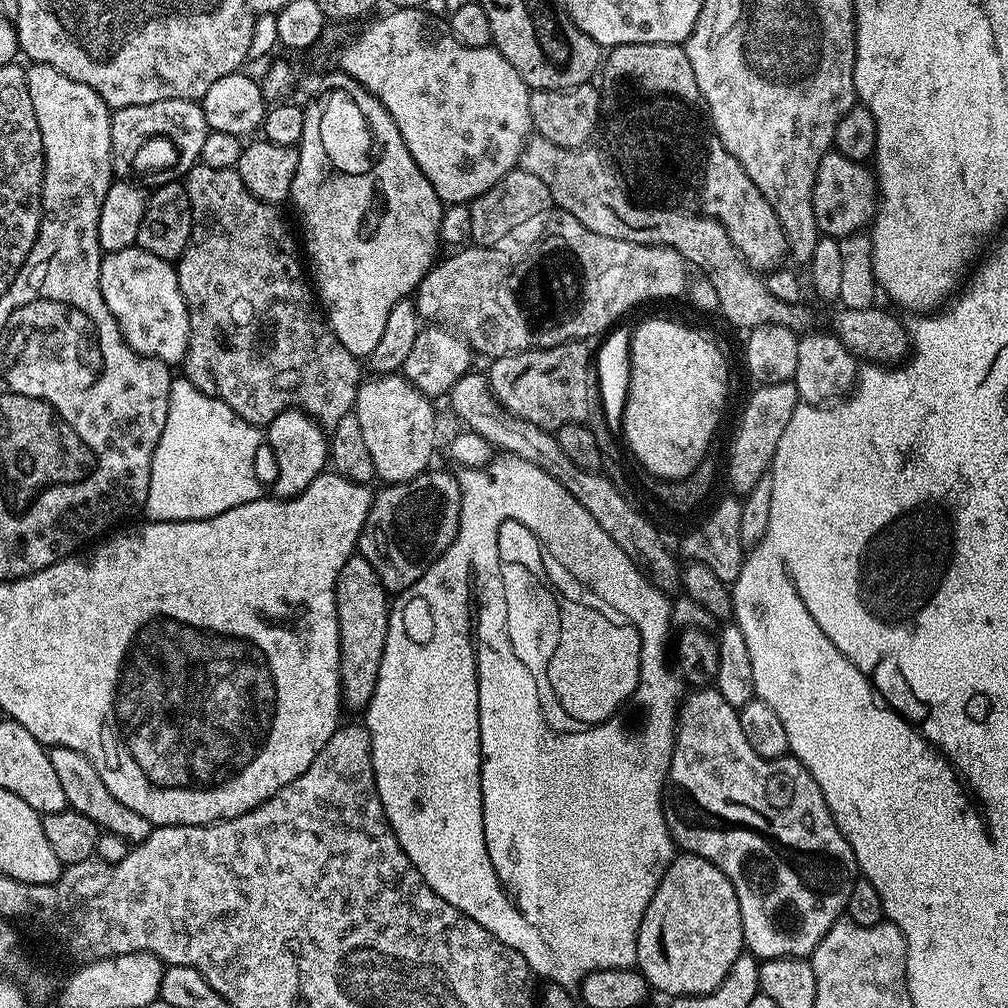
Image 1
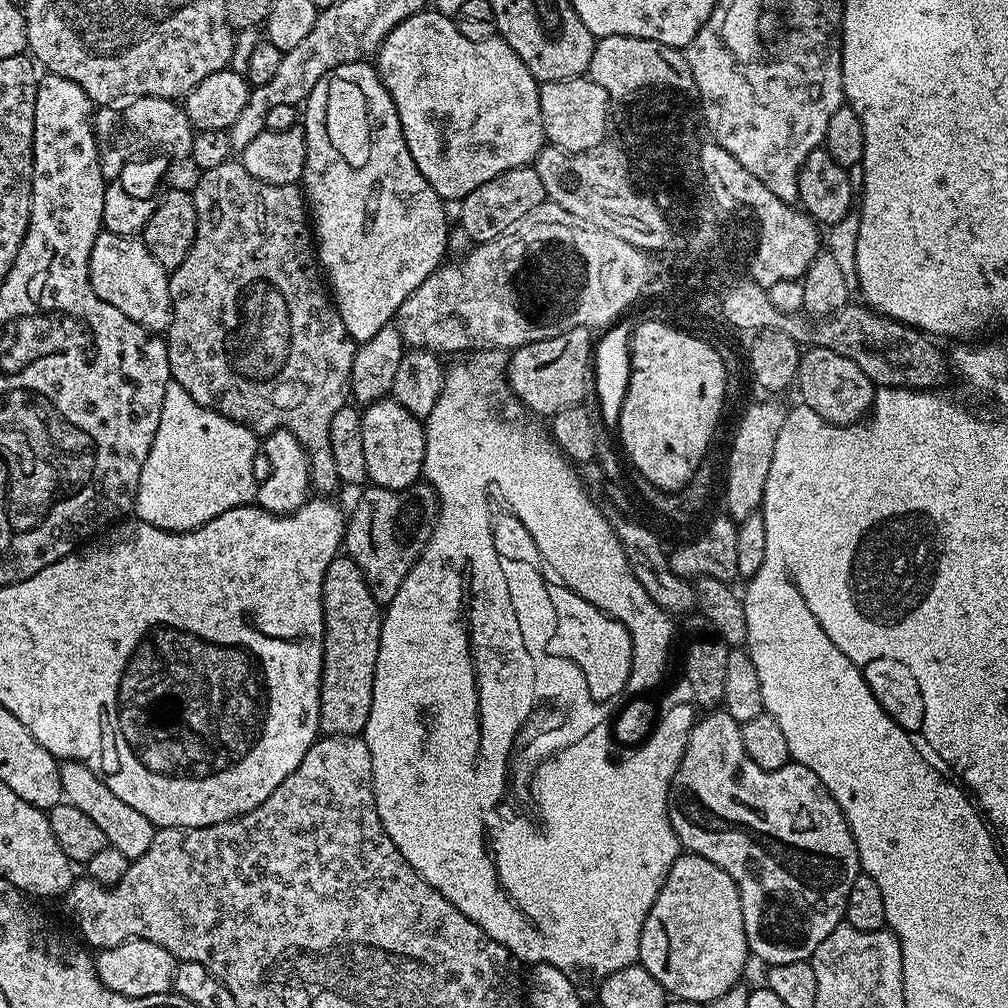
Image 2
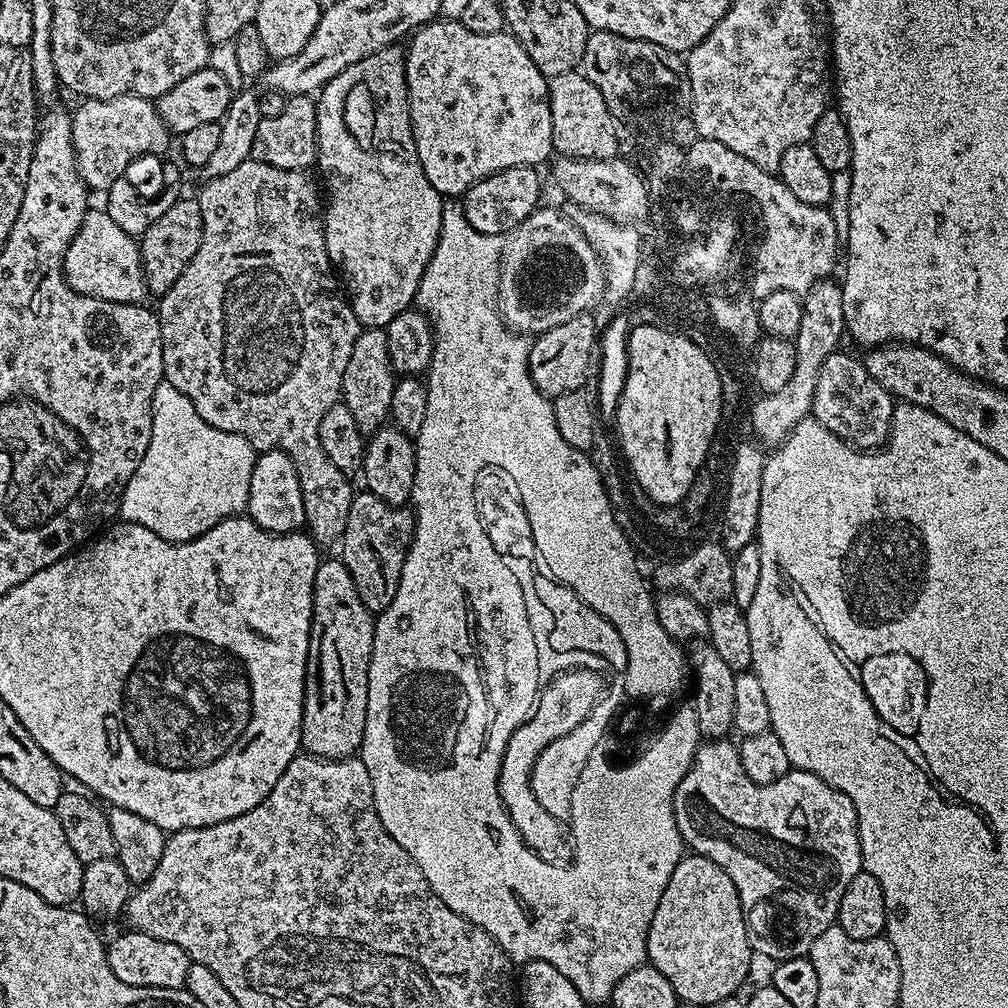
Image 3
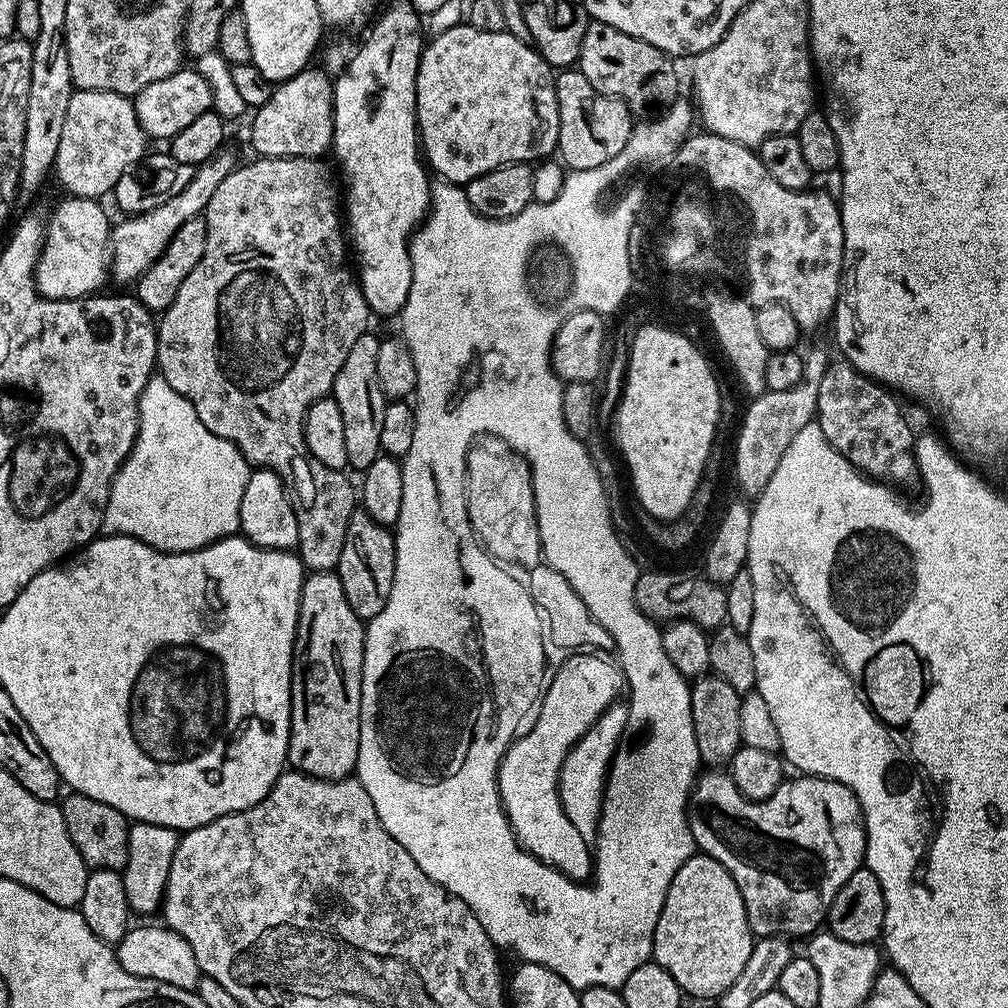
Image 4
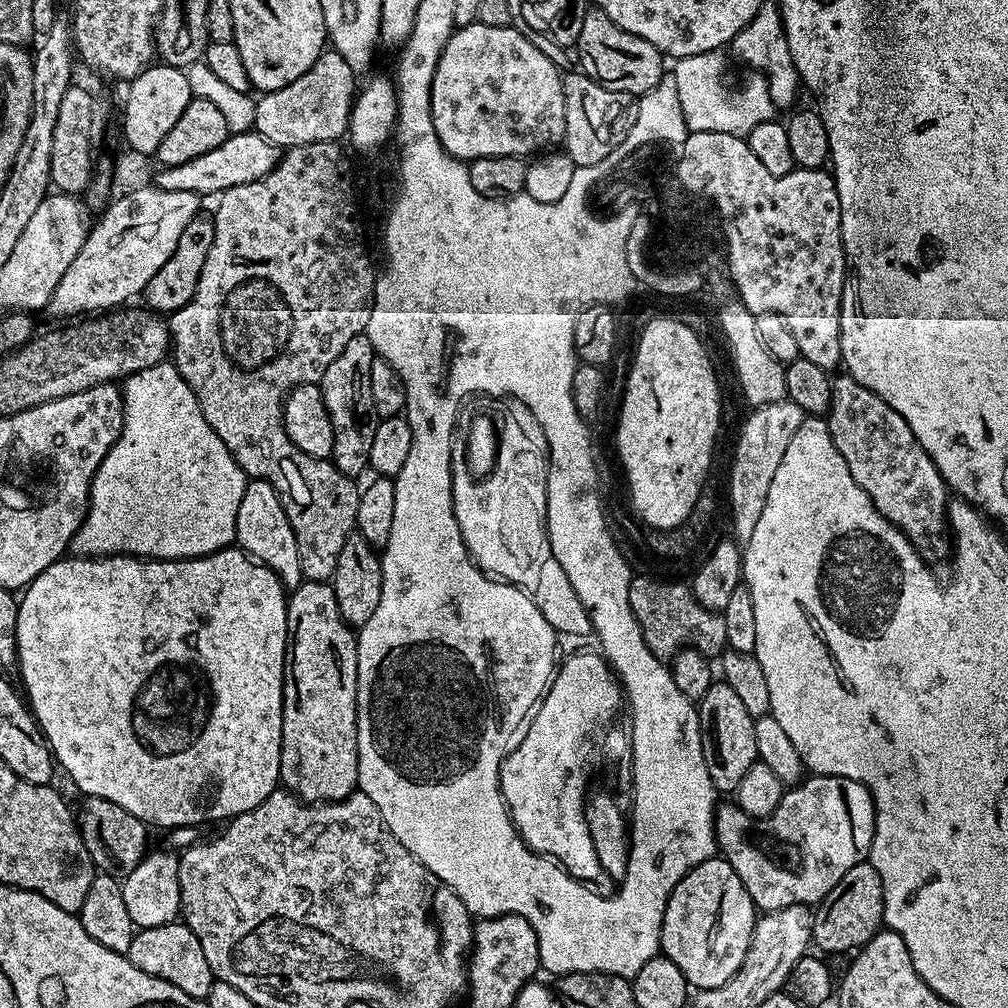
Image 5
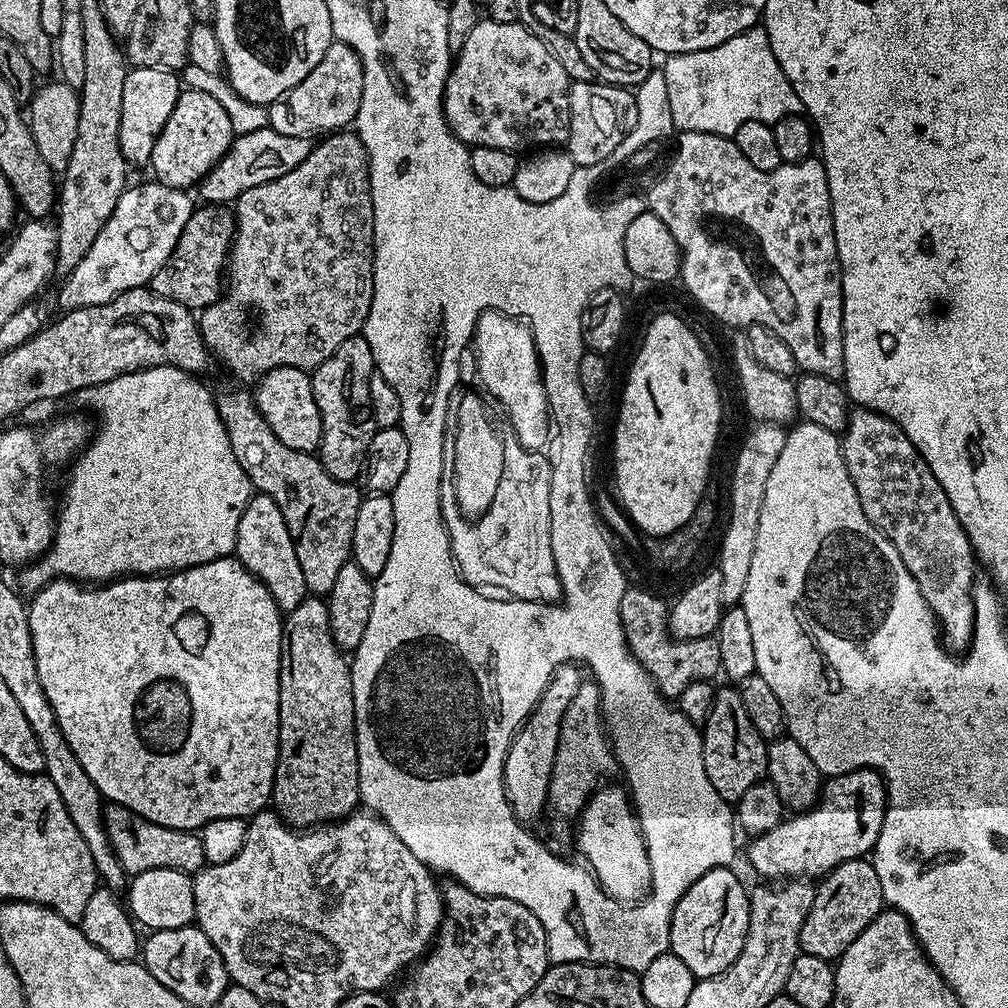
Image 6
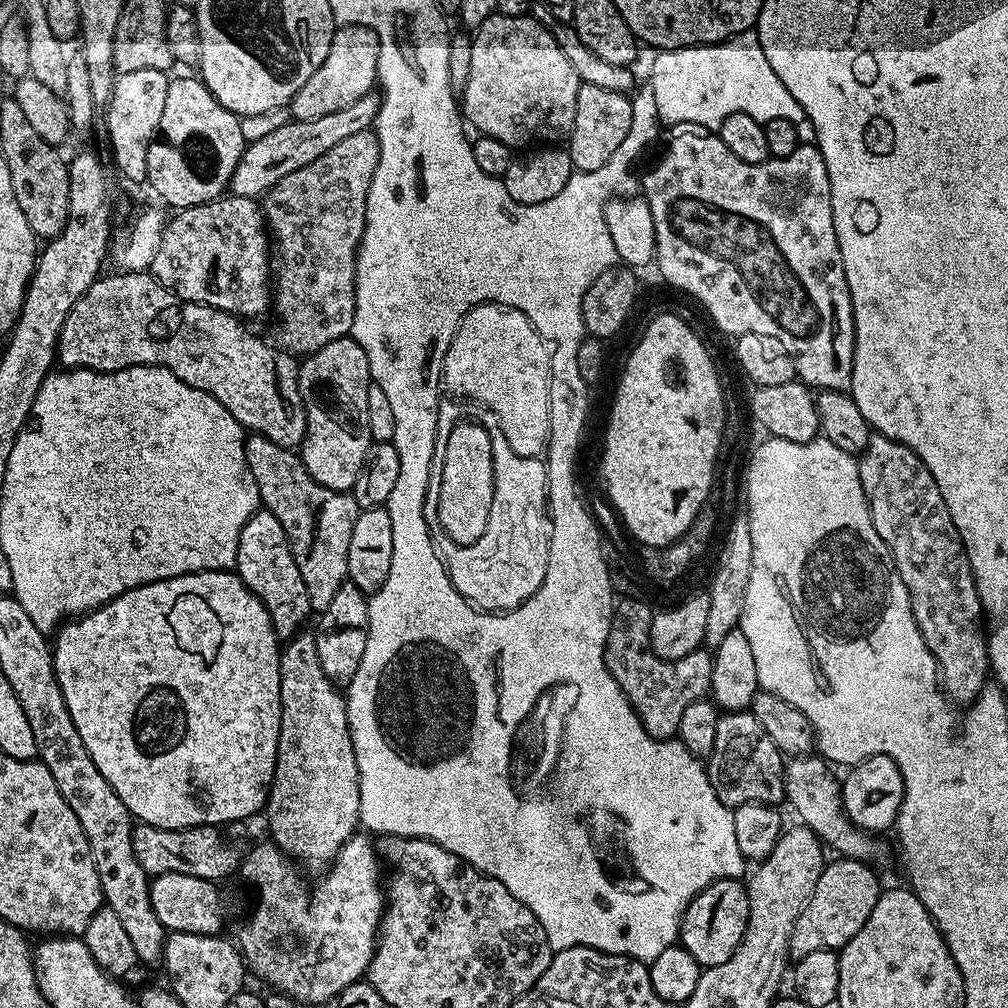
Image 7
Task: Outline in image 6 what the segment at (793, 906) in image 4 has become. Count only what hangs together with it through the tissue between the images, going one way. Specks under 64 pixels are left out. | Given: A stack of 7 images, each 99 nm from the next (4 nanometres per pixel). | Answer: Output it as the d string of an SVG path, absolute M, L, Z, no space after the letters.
M859 768L825 779L819 800L809 810L797 811L772 830L751 837L748 860L768 882L781 878L823 878L842 862L867 857L875 849L887 805L884 779L874 768Z

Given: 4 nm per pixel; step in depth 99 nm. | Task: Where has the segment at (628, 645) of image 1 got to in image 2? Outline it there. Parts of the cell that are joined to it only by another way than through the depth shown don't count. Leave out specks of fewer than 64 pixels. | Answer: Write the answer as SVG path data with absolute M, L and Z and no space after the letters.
M558 586L552 591L560 617L560 632L554 636L550 650L556 654L576 658L586 672L590 672L592 680L592 708L602 699L612 699L612 692L624 684L624 676L628 676L628 636L624 636L624 628L618 621L601 612L590 602L584 600L576 592L565 586Z

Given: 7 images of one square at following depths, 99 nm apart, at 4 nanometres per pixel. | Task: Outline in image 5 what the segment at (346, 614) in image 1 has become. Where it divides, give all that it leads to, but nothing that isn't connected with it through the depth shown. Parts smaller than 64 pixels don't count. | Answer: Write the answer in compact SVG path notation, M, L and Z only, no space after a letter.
M305 580L288 596L288 648L284 652L284 701L280 784L309 804L333 804L358 788L356 683L358 654L353 625L342 618L331 583Z

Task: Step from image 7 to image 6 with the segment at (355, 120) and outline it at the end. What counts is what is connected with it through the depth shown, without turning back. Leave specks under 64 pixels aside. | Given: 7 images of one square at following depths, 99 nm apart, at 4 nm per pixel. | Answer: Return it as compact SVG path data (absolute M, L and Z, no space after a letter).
M273 128L253 130L233 139L224 157L204 175L198 185L201 201L212 206L228 206L239 198L250 186L262 186L262 182L274 182L282 174L290 174L294 166L301 164L306 154L310 154L313 141L307 136L278 134Z

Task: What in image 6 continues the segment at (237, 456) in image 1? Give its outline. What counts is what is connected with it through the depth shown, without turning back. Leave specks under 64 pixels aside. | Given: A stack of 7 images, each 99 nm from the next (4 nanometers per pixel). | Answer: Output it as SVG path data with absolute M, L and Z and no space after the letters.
M158 366L144 368L141 372L127 372L105 384L97 384L94 388L84 388L78 394L88 408L96 411L100 419L100 429L95 429L94 443L85 447L82 455L71 465L67 473L68 485L64 488L64 501L59 501L56 512L56 535L52 538L52 545L39 560L27 565L20 576L28 594L35 594L50 580L63 578L77 582L111 582L117 578L130 576L151 576L153 574L167 574L179 572L182 568L193 568L206 562L221 560L223 556L232 556L236 551L236 535L238 522L242 518L244 509L254 495L252 483L248 475L238 466L238 458L230 450L230 438L226 434L226 426L216 409L214 392L193 373L183 372L174 366Z

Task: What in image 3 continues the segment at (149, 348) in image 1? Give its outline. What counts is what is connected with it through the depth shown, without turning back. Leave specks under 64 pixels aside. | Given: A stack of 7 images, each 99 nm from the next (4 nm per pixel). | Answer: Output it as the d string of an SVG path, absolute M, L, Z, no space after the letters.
M89 210L84 215L82 226L76 237L70 242L70 246L64 255L64 277L75 292L90 298L98 298L106 302L118 302L119 304L139 304L146 296L144 287L144 271L140 261L140 245L126 230L121 230L114 218L106 210Z

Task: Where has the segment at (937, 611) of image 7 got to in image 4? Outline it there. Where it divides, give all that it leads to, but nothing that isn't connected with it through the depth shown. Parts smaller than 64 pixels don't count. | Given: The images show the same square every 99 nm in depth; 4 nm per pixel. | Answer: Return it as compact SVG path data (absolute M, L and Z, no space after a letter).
M829 363L826 374L822 374L822 382L818 382L815 423L822 426L822 434L826 434L826 442L830 442L830 446L834 446L834 450L838 450L842 458L846 458L859 472L871 479L889 486L908 484L912 479L915 481L918 469L914 451L914 435L912 436L912 428L908 425L907 418L900 413L900 404L895 400L897 397L883 384L878 384L866 374L859 372L853 364L839 363Z

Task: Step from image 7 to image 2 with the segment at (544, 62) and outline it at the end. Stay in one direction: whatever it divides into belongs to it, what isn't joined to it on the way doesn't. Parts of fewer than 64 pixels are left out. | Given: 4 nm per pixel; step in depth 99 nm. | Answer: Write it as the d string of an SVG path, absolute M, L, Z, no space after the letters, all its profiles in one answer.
M425 10L398 22L398 26L394 26L394 30L390 30L390 34L380 43L379 49L375 53L374 67L380 73L380 80L386 86L386 90L398 110L398 122L402 126L402 134L406 138L410 158L414 158L418 170L422 170L422 178L426 178L426 182L430 182L430 186L434 186L434 190L445 202L451 202L451 200L459 202L466 194L470 194L470 190L482 186L482 182L490 182L490 178L498 178L498 174L502 174L506 170L531 165L535 161L536 155L546 147L544 127L542 126L540 84L534 78L534 74L530 74L530 70L526 70L526 62L522 62L522 58L518 58L518 54L514 54L514 50L510 50L510 46L504 40L493 38L486 42L470 42L470 38L464 37L456 29L456 21L453 17L443 16L441 12L435 10Z

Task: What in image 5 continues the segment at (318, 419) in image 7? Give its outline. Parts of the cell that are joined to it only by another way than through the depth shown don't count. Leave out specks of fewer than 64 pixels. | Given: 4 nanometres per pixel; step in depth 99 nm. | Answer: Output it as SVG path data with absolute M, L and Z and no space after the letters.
M367 334L350 338L350 342L346 342L346 350L342 350L342 354L326 366L326 374L319 383L334 430L331 463L342 474L353 478L359 477L359 472L368 468L370 446L374 442L374 430L378 423L374 398L370 398L370 366L376 359L376 351Z

